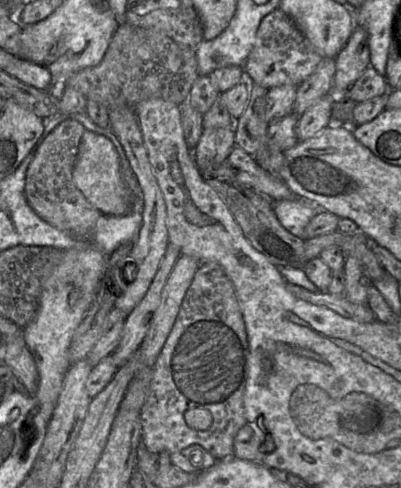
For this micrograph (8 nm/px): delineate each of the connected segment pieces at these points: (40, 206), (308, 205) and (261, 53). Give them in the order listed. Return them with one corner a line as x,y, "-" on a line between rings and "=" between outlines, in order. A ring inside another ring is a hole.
66,119
57,125
42,141
31,161
25,182
25,196
30,207
44,221
56,229
85,241
93,240
96,224
102,212
95,208
78,189
73,181
73,168
77,159
78,148
81,141
84,126
75,119
=
296,196
274,201
274,211
280,224
300,239
305,237
307,224
320,210
315,203
=
276,9
261,22
253,48
245,62
245,75
253,83
269,90
282,85
302,84
319,66
323,57
282,10

